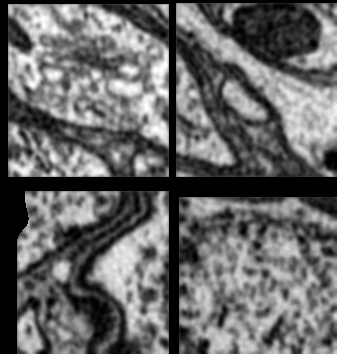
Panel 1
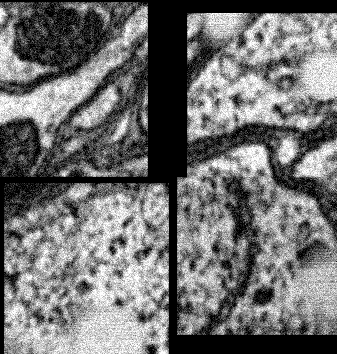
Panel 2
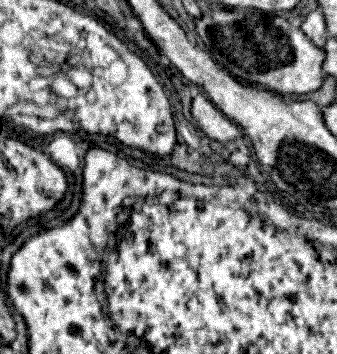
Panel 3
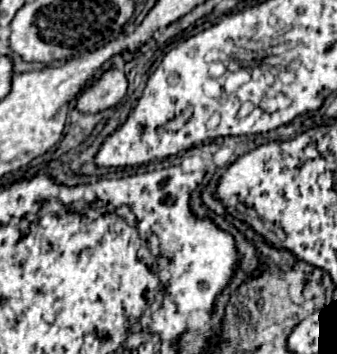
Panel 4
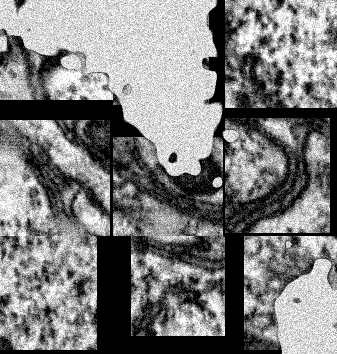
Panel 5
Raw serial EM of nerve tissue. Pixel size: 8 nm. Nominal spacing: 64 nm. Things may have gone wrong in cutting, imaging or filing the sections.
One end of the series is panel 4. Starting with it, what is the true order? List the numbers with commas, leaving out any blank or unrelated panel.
4, 1, 5, 3, 2

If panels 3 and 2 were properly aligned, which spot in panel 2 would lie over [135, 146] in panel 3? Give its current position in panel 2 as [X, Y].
[215, 143]

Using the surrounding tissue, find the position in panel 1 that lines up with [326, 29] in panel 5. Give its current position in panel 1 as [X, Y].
[252, 301]

